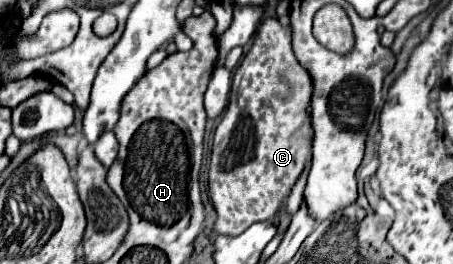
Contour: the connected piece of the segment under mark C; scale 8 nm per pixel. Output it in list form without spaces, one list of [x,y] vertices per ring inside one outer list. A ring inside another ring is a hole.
[[[263,17],[251,49],[233,73],[231,99],[213,139],[209,163],[209,199],[217,211],[213,235],[239,235],[255,221],[271,219],[277,213],[279,205],[285,201],[293,183],[305,169],[307,157],[311,155],[313,129],[307,117],[309,101],[311,79],[293,55],[291,29],[283,27],[277,17]]]

